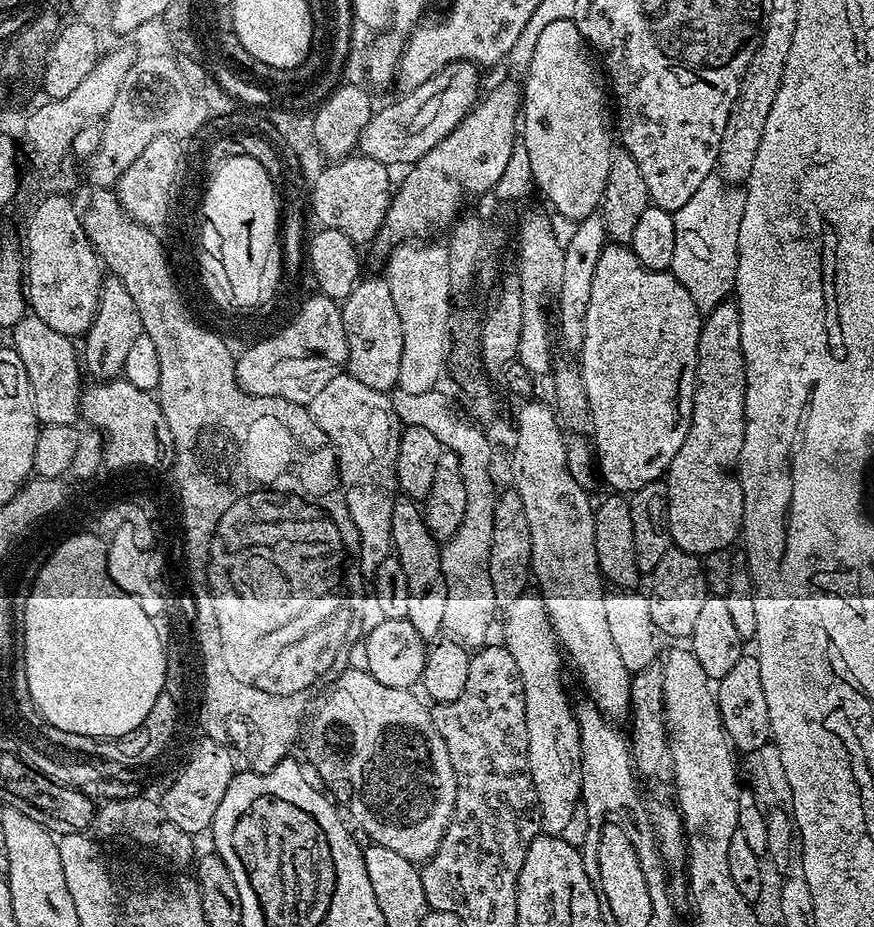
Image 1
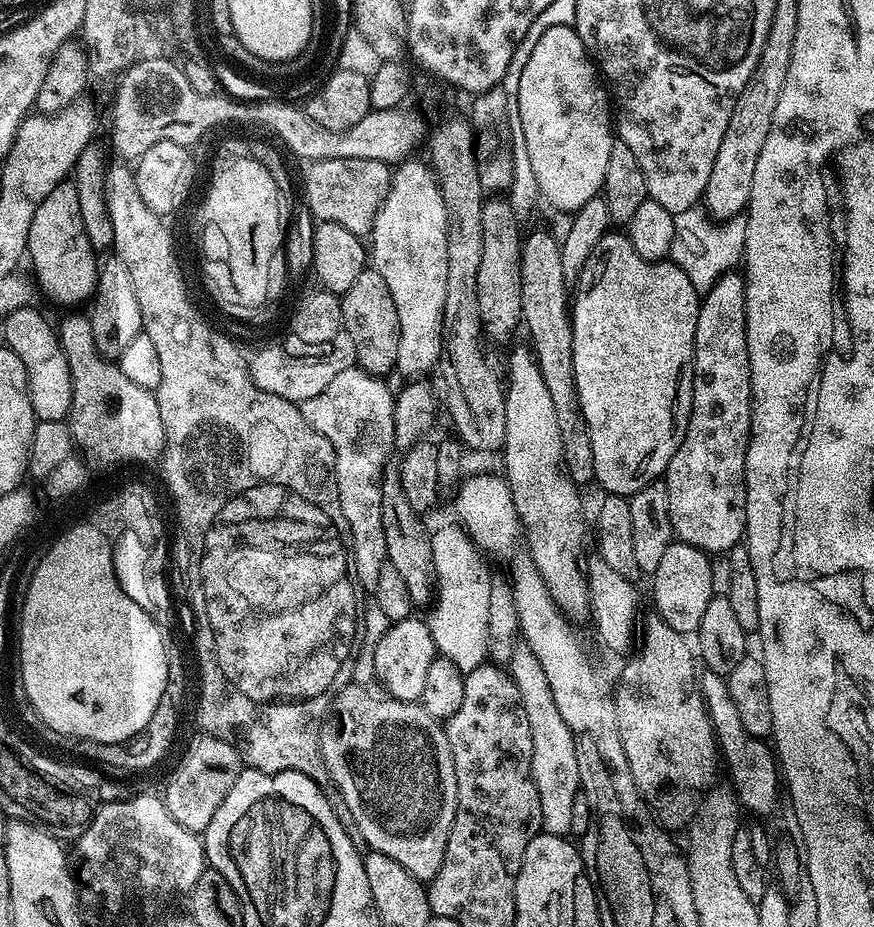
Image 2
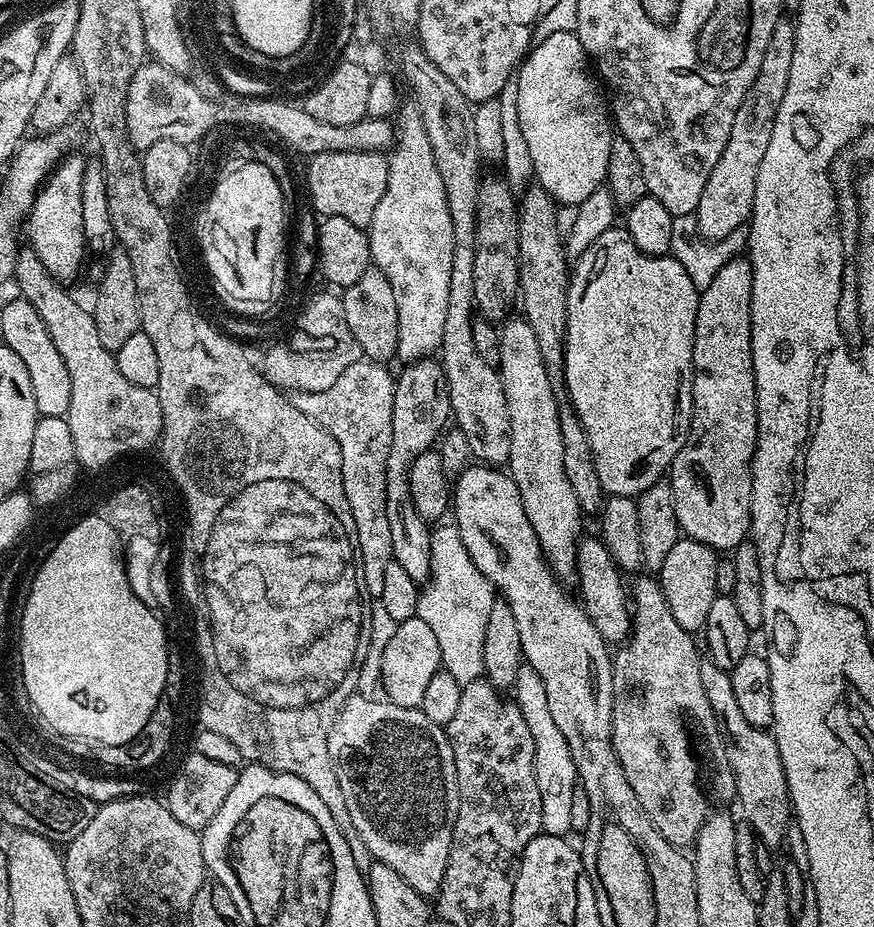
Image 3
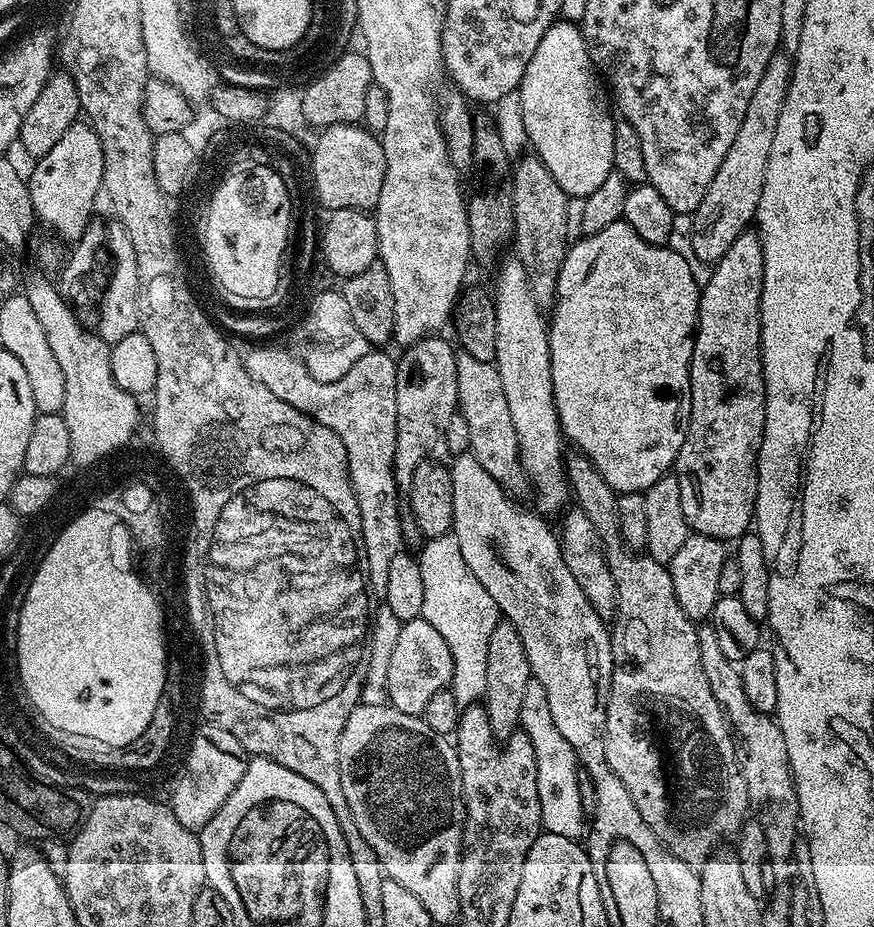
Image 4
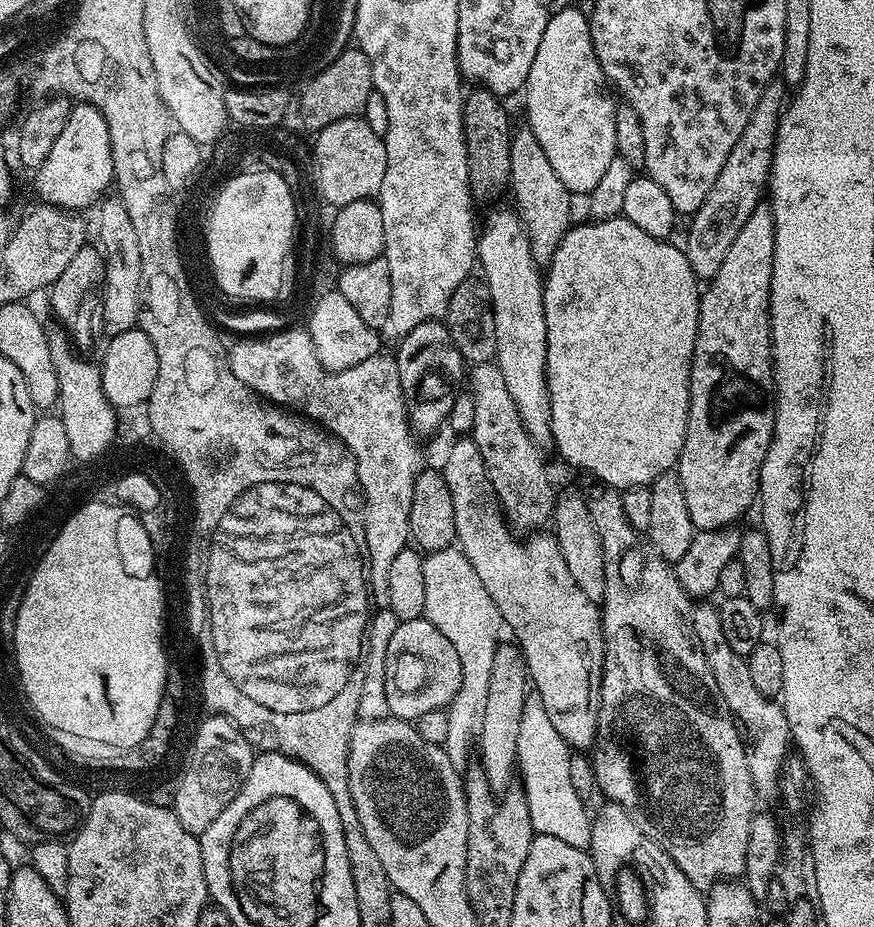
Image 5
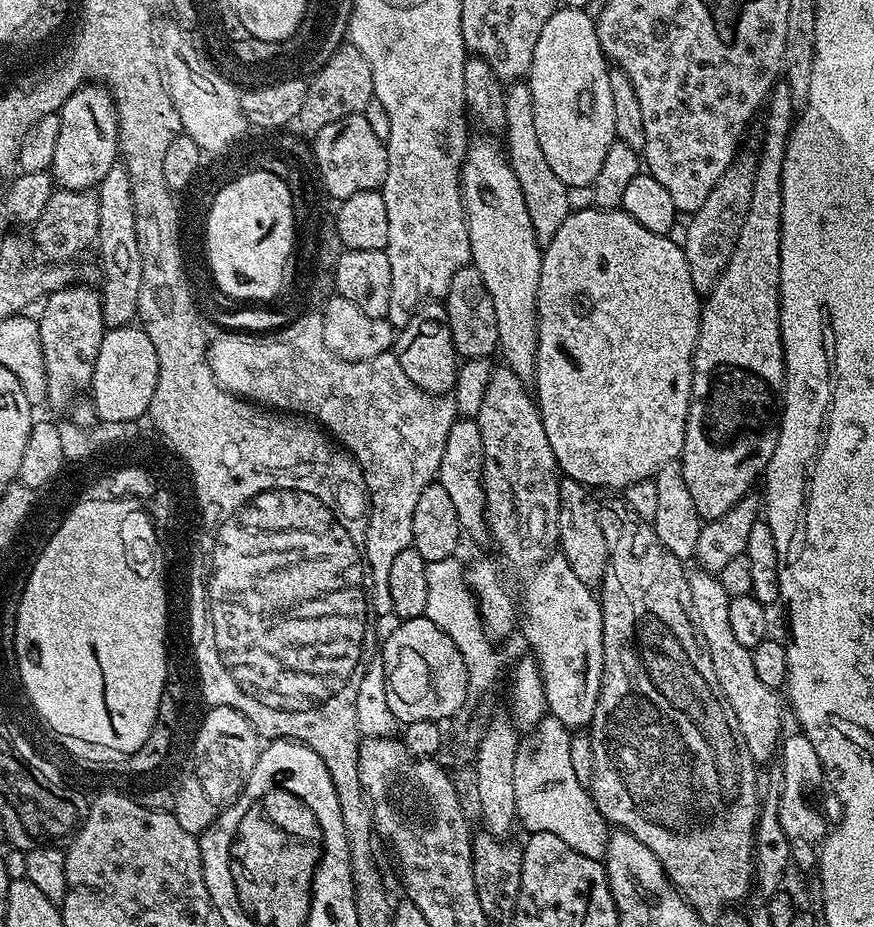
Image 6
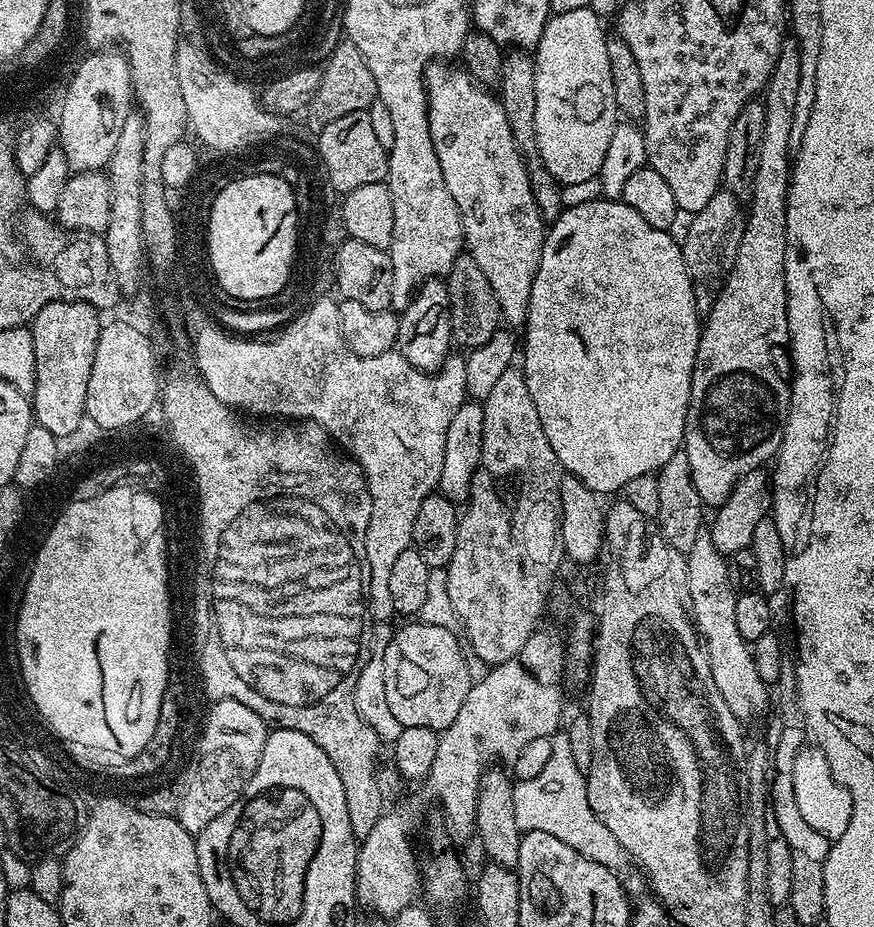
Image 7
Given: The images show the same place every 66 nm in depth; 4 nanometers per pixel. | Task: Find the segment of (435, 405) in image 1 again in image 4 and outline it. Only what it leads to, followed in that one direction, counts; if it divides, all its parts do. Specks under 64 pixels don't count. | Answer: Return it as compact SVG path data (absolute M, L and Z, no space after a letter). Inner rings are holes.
M454 535L439 536L433 540L423 541L424 549L418 553L422 570L422 619L430 622L442 638L446 638L446 646L450 646L450 654L454 658L452 683L450 691L462 706L483 701L486 690L486 650L490 646L490 634L494 634L494 626L501 623L500 607L490 598L486 586L474 578L470 566L466 566L466 558L462 558L462 549L458 546L458 538Z

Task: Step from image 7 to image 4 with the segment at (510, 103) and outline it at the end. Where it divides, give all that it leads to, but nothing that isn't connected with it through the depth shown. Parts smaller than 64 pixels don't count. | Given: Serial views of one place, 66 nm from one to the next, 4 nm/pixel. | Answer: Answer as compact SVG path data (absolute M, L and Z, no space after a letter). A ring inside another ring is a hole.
M524 154L515 161L512 169L514 190L515 259L522 262L526 278L530 282L530 294L534 294L541 309L551 309L556 302L558 274L562 270L564 255L570 247L570 233L566 226L566 202L568 195L554 182L546 162L534 154Z

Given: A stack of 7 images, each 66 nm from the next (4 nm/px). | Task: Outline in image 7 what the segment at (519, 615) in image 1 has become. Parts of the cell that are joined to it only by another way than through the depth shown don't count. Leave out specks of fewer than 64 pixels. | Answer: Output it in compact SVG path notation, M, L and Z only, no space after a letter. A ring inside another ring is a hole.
M557 731L556 735L551 737L551 744L552 757L541 766L540 772L534 773L529 780L517 779L515 781L514 818L518 821L521 833L542 830L542 834L551 834L553 838L566 842L566 846L578 850L578 854L582 854L582 858L590 858L590 862L605 864L607 868L613 870L619 869L619 864L626 860L624 847L618 842L618 838L614 838L614 834L610 834L610 830L606 830L606 826L602 826L602 822L598 822L594 810L590 810L586 773L578 770L578 765L570 754L570 738L567 731Z

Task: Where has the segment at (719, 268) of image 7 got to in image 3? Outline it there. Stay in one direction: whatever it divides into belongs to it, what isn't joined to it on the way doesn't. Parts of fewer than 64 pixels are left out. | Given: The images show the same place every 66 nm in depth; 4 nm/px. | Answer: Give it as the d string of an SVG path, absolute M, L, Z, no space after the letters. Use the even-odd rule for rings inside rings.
M788 18L780 19L774 34L770 34L766 54L762 54L762 66L758 66L758 74L754 74L754 82L750 82L750 90L746 90L746 98L742 98L738 114L734 114L734 126L730 126L726 150L722 150L722 158L718 158L718 163L714 165L710 182L706 182L706 190L702 190L702 198L696 207L694 223L705 237L728 236L735 228L749 223L754 186L758 182L758 166L762 166L766 146L770 146L774 118L778 114L778 106L782 106L786 82L790 82L790 62L794 62L795 41L795 23Z

